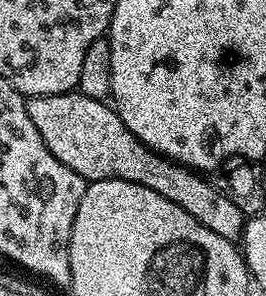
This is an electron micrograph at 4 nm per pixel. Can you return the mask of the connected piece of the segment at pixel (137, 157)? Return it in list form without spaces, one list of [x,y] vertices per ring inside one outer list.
[[[78,92],[31,96],[27,98],[27,111],[29,120],[33,120],[37,132],[41,132],[41,140],[45,140],[45,148],[49,148],[65,168],[73,168],[77,176],[88,182],[129,180],[133,184],[145,184],[145,188],[153,188],[153,192],[165,196],[165,200],[173,200],[177,208],[185,208],[185,212],[189,212],[197,224],[205,224],[209,232],[217,232],[217,236],[232,240],[242,235],[245,215],[241,208],[237,208],[230,193],[223,191],[222,194],[191,167],[181,166],[149,149],[129,132],[129,128],[125,128],[119,113],[104,99],[90,98]]]

